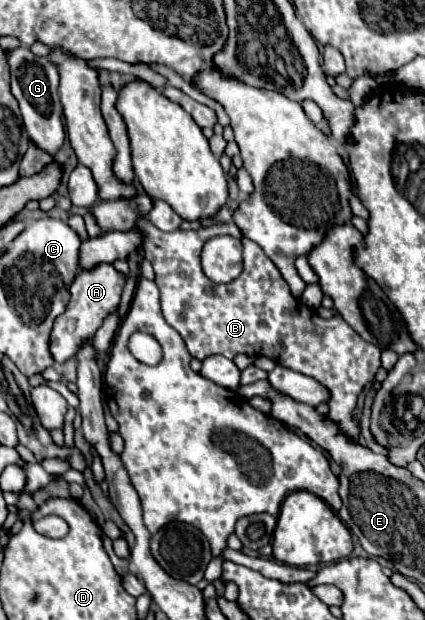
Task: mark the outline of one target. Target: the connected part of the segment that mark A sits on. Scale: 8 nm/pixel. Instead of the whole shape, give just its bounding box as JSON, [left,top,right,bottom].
[50,264,126,364]

